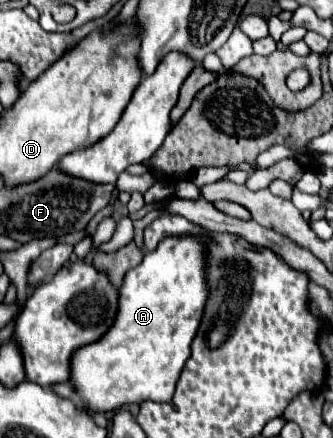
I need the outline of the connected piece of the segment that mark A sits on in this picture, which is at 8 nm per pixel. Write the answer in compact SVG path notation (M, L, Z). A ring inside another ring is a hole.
M207 232L189 234L189 236L169 236L169 238L161 240L159 246L153 252L147 252L143 256L143 262L137 268L127 272L125 282L119 290L119 312L117 312L113 326L109 328L109 332L99 342L93 342L89 346L79 348L71 358L71 382L75 384L81 406L87 404L93 412L111 412L111 410L117 410L125 404L141 404L145 400L157 400L157 402L169 402L171 400L171 396L175 392L175 382L179 380L179 374L181 374L187 358L191 356L191 342L193 342L193 338L199 330L199 324L201 324L201 318L203 318L203 306L207 304L207 254L209 254L209 250L211 250L211 236Z

